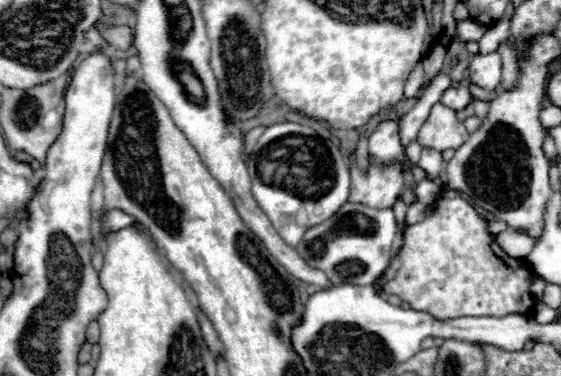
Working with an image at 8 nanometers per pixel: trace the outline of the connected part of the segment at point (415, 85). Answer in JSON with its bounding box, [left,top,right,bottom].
[404,63,424,99]

